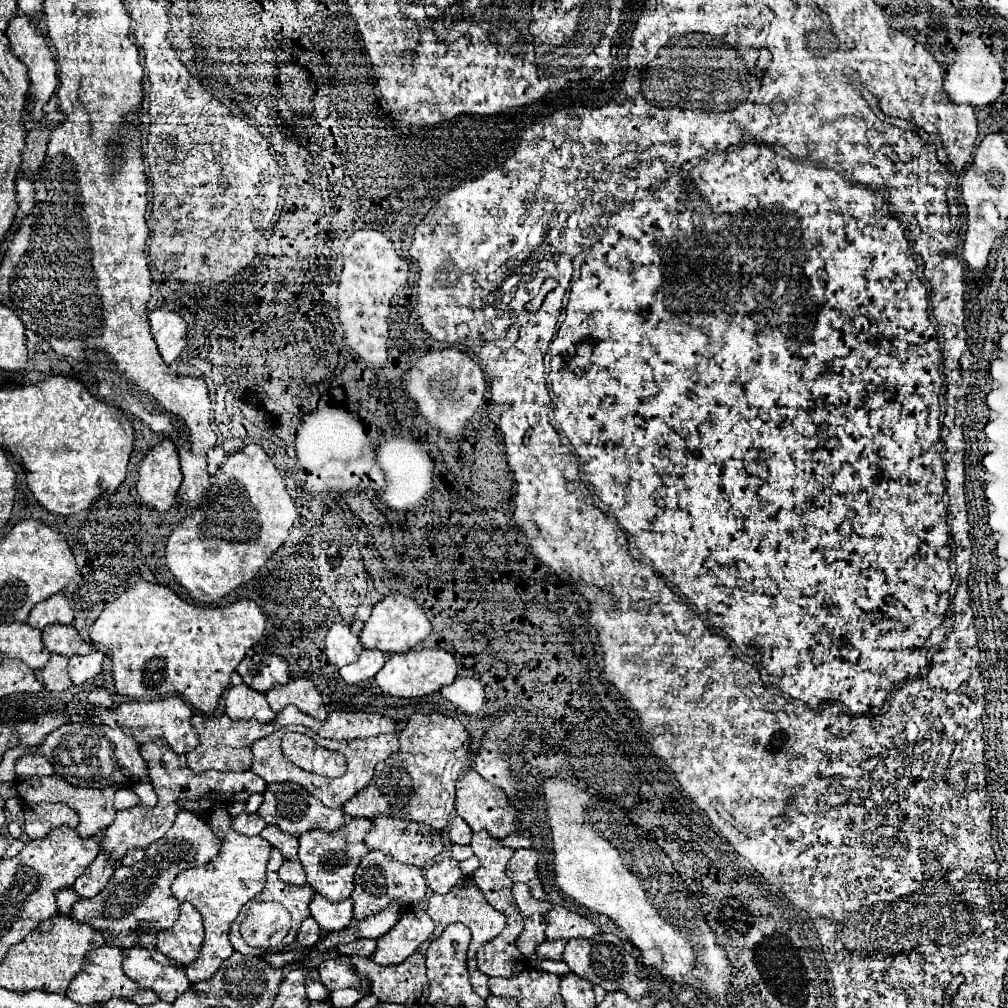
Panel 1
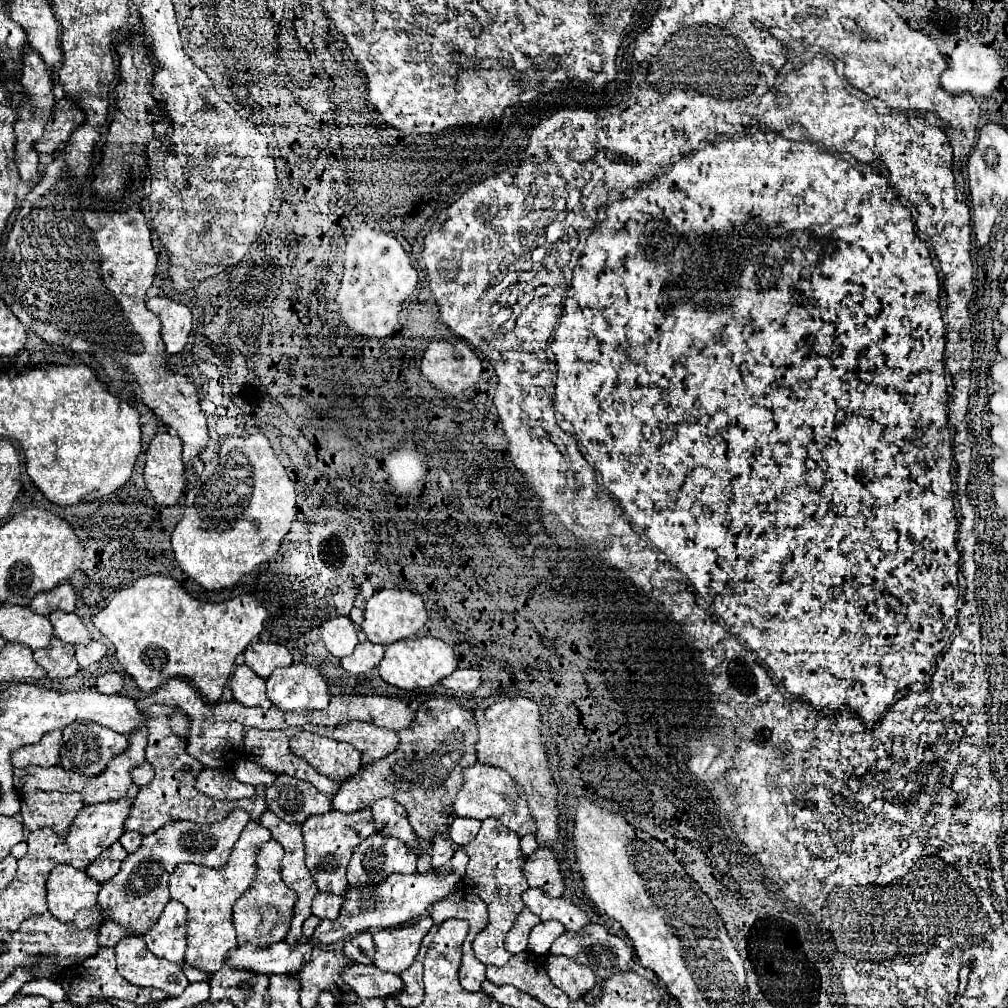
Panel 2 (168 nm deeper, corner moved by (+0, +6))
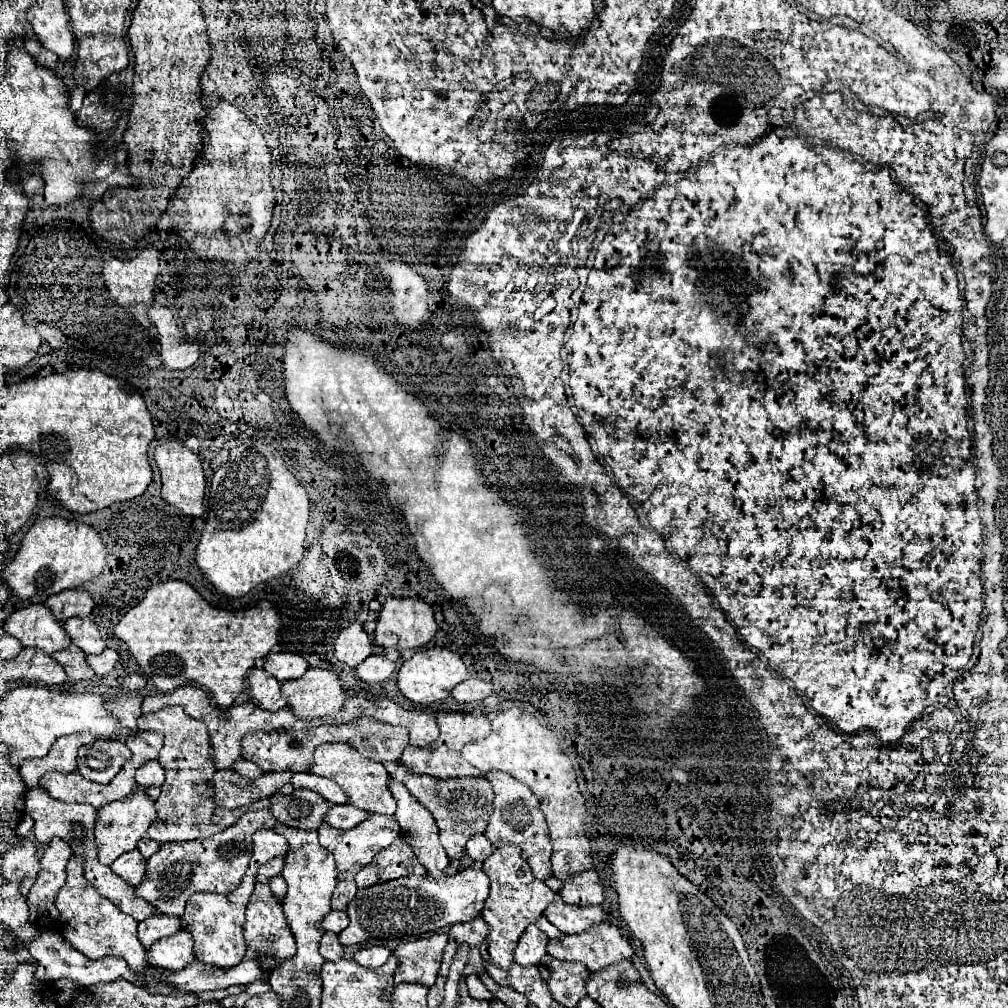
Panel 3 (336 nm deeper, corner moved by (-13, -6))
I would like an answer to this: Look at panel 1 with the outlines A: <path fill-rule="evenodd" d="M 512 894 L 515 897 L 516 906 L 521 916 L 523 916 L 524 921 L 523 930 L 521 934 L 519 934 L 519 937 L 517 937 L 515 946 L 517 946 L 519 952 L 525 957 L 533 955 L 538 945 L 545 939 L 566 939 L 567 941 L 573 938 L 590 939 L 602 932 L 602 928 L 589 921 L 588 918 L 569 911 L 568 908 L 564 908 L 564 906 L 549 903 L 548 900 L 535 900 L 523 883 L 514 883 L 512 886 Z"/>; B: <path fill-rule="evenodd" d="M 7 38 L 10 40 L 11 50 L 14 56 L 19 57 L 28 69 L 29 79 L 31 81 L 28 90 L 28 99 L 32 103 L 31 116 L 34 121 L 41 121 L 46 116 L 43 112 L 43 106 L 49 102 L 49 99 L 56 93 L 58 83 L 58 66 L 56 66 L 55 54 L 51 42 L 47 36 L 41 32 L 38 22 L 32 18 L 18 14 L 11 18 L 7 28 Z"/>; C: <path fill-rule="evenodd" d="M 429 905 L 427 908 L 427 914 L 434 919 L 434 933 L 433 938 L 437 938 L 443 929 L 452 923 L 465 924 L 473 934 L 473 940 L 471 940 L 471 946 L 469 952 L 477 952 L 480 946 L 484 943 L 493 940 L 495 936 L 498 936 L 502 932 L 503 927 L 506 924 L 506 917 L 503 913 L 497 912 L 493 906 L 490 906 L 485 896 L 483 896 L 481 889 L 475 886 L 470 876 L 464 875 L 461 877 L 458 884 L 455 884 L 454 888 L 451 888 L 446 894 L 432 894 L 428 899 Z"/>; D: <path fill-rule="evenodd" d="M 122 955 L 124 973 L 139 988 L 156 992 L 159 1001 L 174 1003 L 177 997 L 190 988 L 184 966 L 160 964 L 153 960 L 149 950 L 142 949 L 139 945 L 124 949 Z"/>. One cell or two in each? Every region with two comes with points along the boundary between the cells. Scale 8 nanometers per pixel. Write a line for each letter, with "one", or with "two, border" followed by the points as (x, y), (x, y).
A: two, border (552, 904), (543, 915), (545, 923), (544, 935), (546, 938)
B: one
C: one
D: one

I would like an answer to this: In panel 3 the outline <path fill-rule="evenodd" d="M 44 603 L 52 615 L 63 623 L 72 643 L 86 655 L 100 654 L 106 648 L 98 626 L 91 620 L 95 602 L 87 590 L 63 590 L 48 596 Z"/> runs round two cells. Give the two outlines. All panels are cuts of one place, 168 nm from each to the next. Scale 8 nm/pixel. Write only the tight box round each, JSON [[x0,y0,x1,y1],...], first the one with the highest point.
[[44,588,95,623],[63,617,106,655]]

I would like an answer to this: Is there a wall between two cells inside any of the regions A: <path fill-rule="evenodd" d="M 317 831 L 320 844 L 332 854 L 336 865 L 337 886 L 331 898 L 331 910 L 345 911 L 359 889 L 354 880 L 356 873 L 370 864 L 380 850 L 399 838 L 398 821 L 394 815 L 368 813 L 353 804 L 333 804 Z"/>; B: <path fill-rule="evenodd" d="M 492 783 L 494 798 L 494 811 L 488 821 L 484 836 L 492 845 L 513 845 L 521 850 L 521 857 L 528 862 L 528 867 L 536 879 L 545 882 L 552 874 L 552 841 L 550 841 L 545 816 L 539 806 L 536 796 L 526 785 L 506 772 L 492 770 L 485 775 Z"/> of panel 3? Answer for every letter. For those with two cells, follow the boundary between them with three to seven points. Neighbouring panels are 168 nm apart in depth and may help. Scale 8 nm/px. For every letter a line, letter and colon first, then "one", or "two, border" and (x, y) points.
A: two, border (369, 813), (365, 818), (349, 828), (338, 828), (329, 825), (325, 821), (323, 822)
B: one

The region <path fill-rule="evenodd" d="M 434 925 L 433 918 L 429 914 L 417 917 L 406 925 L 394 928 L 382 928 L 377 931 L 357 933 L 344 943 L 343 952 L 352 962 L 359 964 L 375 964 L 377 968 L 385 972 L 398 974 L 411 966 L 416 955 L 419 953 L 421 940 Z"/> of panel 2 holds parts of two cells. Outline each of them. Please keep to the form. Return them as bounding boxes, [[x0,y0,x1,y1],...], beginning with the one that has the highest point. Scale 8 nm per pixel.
[[373,914,434,974],[343,932,375,964]]

